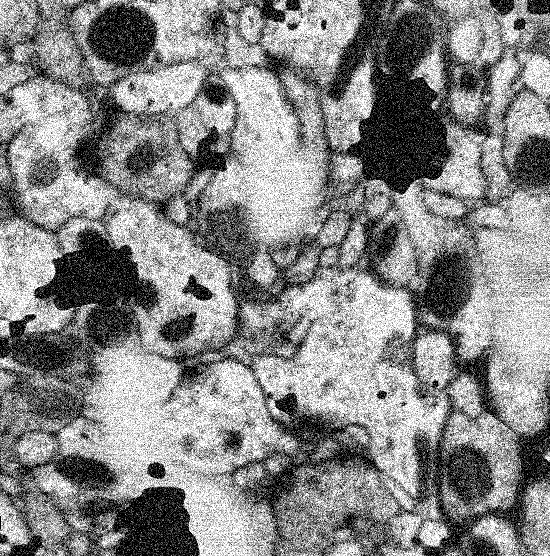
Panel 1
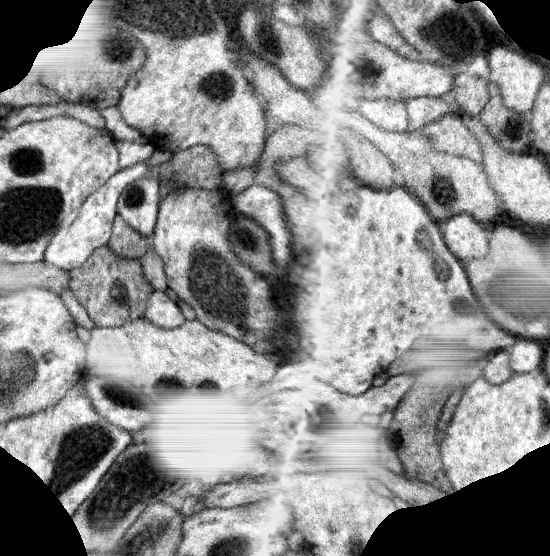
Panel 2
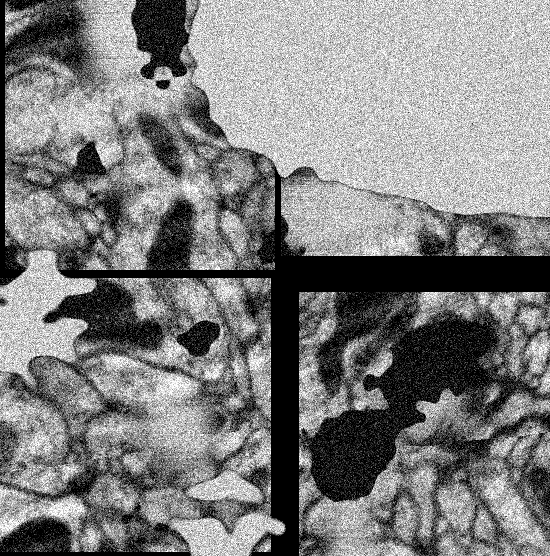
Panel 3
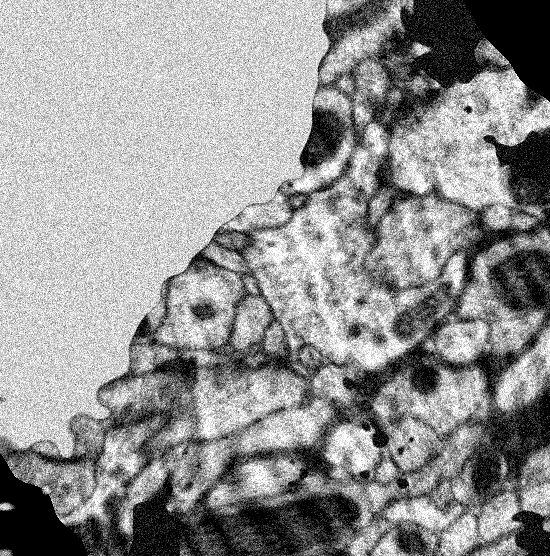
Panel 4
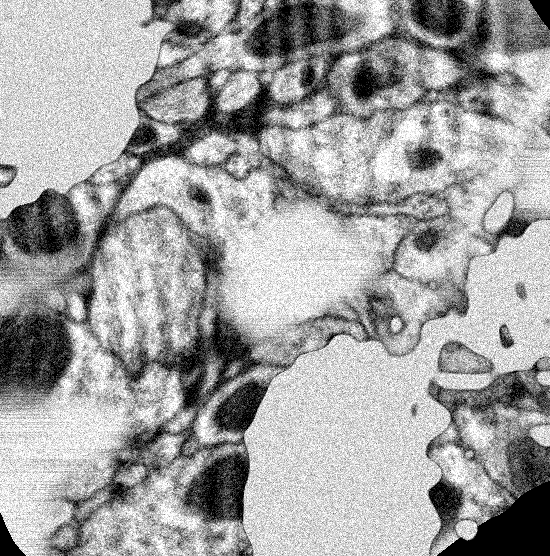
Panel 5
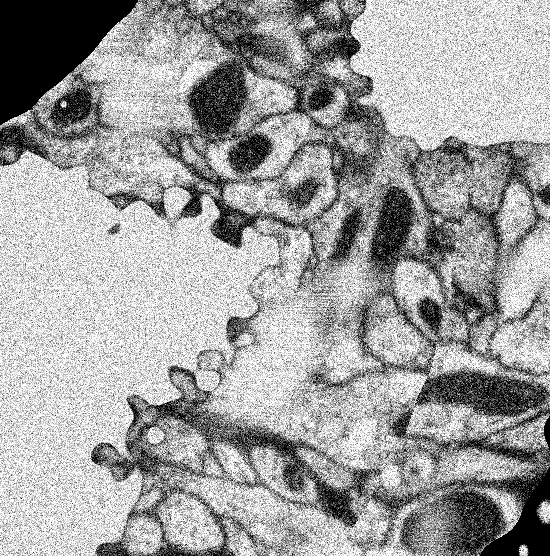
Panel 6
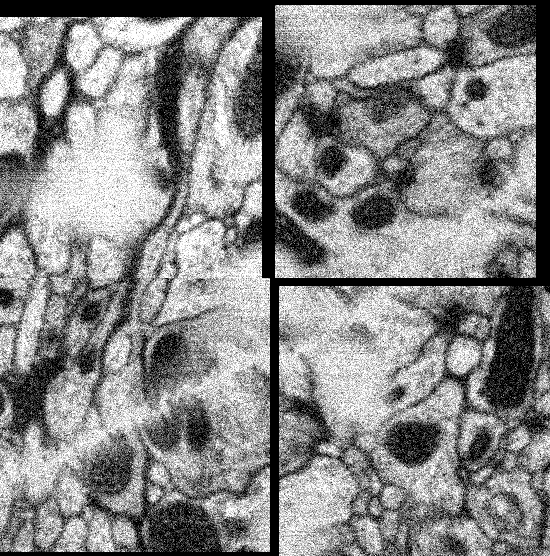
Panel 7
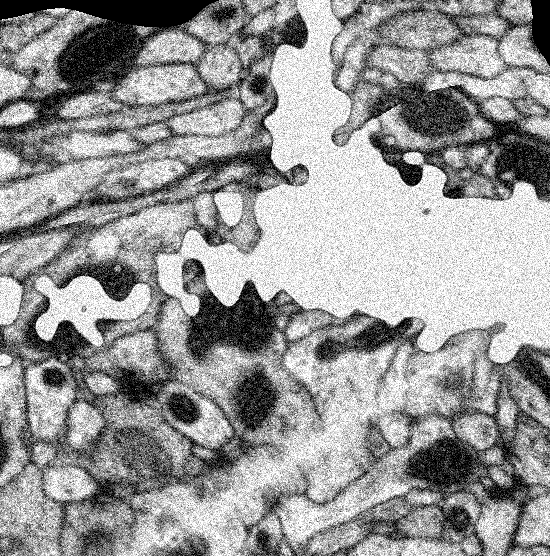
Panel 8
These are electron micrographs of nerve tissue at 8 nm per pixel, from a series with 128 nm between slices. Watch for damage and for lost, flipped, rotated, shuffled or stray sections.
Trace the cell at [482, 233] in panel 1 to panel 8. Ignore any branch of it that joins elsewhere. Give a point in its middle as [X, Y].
[223, 116]

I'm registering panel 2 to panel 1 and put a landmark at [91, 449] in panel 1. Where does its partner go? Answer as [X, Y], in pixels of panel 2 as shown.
[231, 522]

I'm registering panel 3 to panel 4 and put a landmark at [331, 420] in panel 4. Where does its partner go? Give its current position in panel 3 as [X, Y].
[427, 504]

